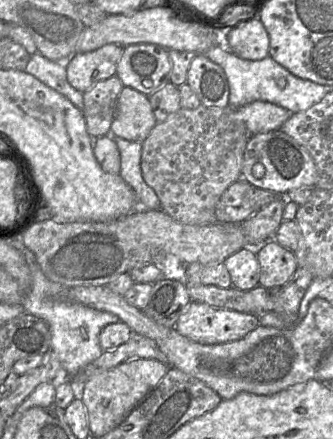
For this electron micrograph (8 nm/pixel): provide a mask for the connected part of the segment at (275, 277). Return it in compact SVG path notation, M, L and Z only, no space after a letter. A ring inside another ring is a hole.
M269 240L255 248L259 264L258 286L281 288L289 282L298 268L294 252Z

